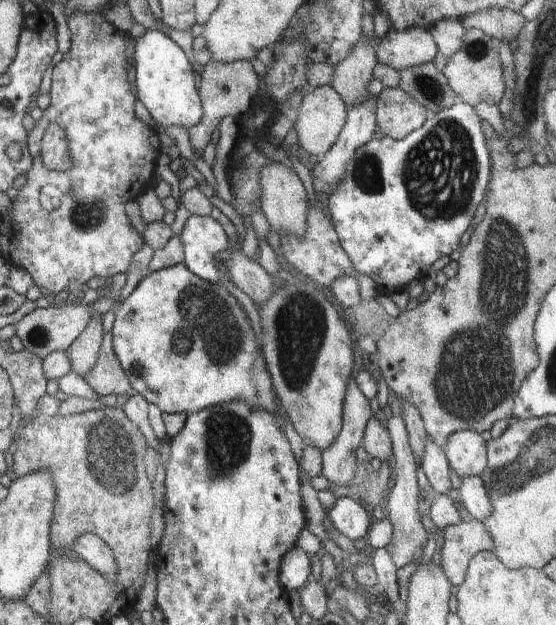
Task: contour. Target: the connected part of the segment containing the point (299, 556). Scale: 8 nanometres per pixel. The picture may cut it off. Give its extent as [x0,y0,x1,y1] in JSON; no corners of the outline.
[278,545,312,591]

